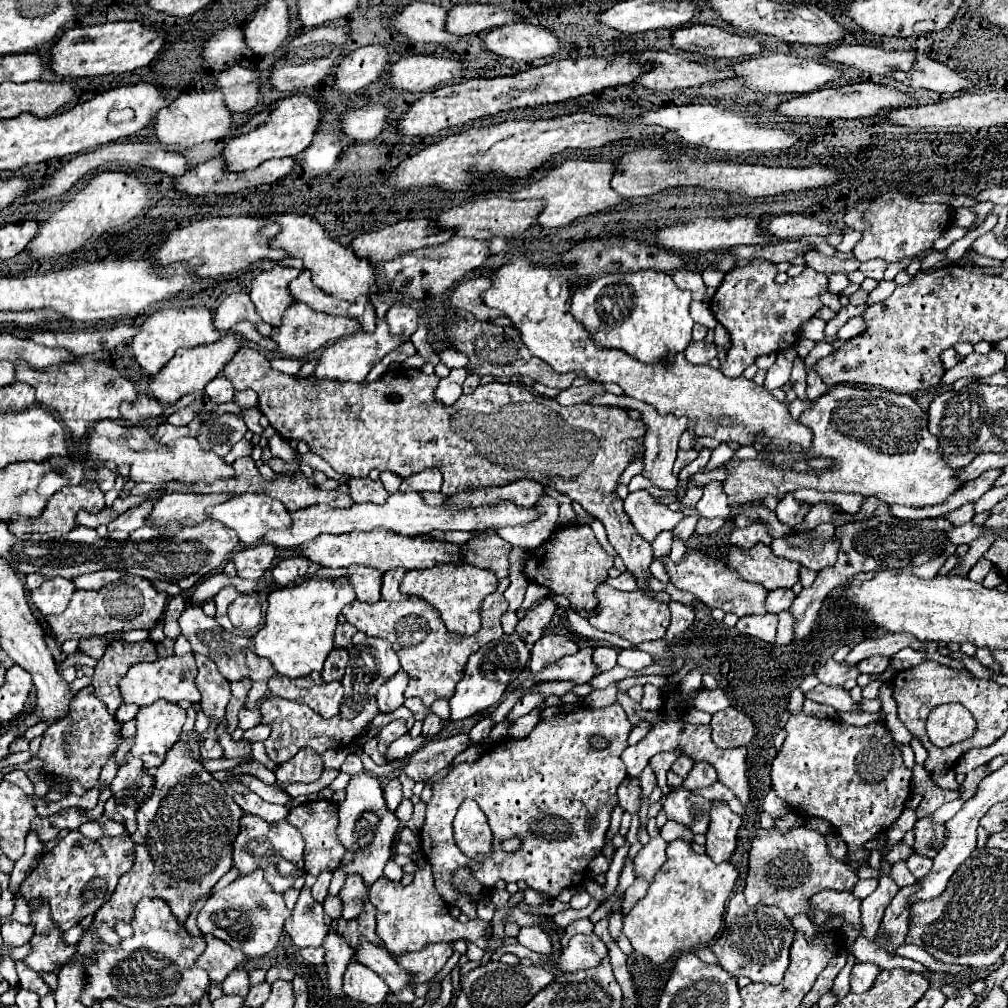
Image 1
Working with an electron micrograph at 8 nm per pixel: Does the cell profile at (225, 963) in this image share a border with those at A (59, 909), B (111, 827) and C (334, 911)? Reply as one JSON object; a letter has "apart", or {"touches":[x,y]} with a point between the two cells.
{"A":"apart","B":"apart","C":"apart"}

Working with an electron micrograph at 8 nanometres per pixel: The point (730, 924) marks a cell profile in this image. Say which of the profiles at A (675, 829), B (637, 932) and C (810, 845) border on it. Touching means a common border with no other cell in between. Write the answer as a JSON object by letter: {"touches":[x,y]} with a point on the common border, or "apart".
{"A":"apart","B":{"touches":[721,920]},"C":{"touches":[765,904]}}

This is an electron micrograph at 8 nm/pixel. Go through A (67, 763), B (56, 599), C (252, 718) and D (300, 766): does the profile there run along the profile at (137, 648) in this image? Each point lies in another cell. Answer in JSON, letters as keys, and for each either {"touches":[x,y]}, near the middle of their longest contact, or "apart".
{"A":{"touches":[101,700]},"B":"apart","C":"apart","D":"apart"}

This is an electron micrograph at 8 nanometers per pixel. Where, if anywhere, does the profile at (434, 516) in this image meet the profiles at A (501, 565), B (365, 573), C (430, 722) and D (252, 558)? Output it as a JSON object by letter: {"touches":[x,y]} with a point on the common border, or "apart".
{"A":{"touches":[484,529]},"B":"apart","C":"apart","D":{"touches":[269,543]}}

